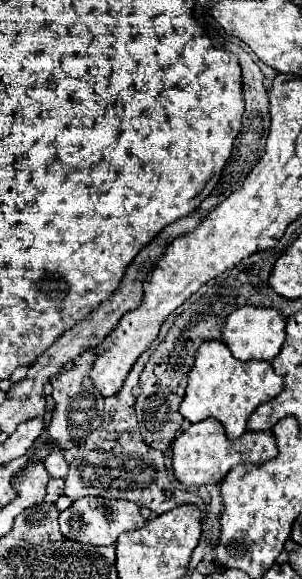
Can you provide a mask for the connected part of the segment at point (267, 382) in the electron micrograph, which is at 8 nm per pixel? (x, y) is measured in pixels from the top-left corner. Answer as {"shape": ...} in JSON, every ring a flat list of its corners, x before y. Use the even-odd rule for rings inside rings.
{"shape":[[211,339,205,341,195,355,195,365,189,373,185,399,181,401,179,413,191,423,203,421,207,417,215,417,225,425,227,437,237,439,247,431,247,421,251,413,261,403,277,397,281,391,283,391,283,377,273,371,271,363,255,361,255,359,249,363,241,363,233,359,225,343,221,343,219,339]]}

